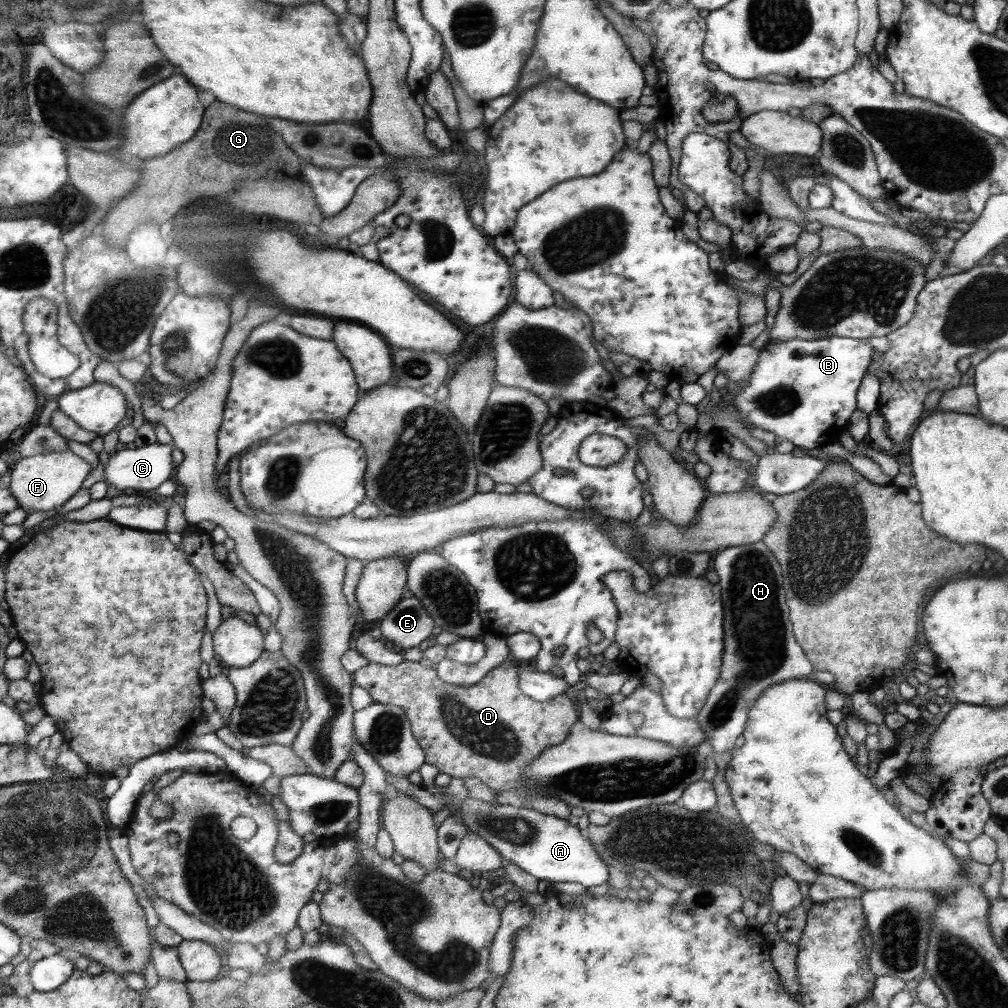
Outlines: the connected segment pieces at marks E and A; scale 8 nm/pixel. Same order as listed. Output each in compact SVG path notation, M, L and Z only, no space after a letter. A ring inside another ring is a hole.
M407 594L379 621L381 638L401 651L423 642L435 626L423 603Z
M450 793L442 802L448 814L454 814L469 832L479 834L485 842L496 847L501 858L521 867L523 872L537 881L551 884L573 882L587 890L589 886L599 886L607 880L604 860L599 857L589 838L581 838L579 830L575 826L569 826L565 819L541 814L540 811L527 807L490 805L469 796L460 800Z

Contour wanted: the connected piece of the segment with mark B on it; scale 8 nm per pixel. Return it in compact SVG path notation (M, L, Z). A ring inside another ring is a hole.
M837 335L764 345L749 384L739 390L734 401L731 398L730 406L753 428L773 434L776 442L787 440L807 450L835 443L856 408L856 393L874 354L862 339Z

